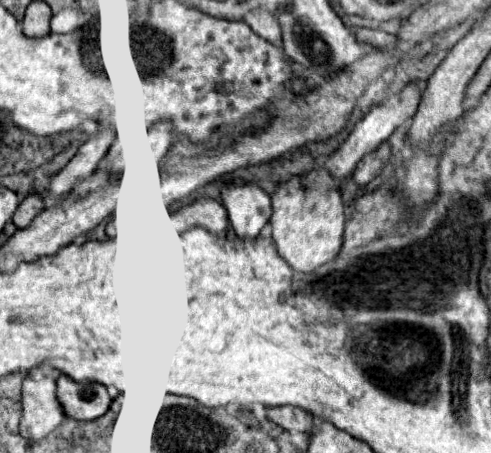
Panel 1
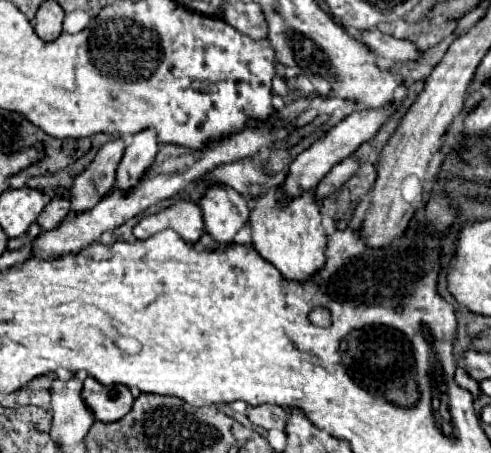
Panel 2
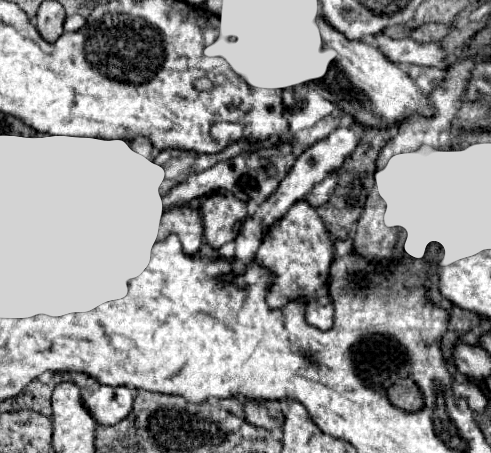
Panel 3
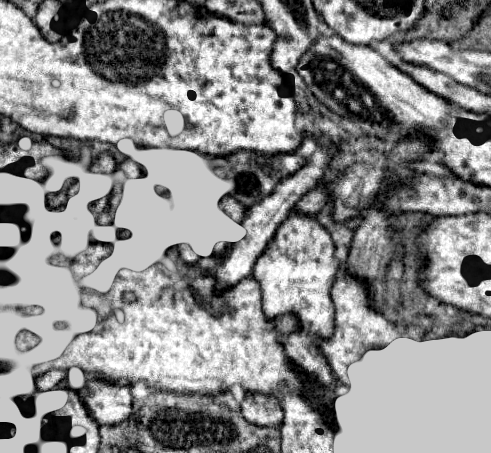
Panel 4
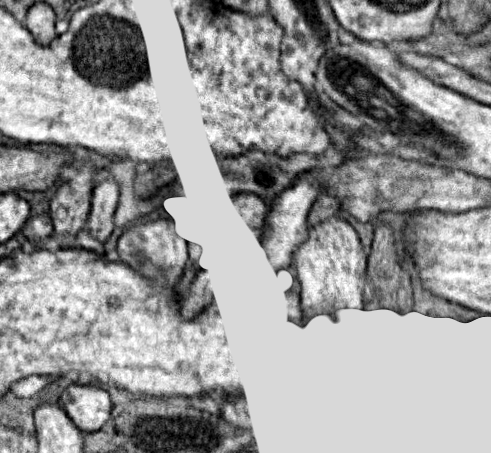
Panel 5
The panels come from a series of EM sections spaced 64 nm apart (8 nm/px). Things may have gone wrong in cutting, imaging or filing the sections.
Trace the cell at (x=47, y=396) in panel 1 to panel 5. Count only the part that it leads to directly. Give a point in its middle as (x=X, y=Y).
(x=60, y=445)

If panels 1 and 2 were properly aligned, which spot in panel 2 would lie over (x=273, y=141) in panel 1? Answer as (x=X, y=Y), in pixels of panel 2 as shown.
(x=246, y=141)

